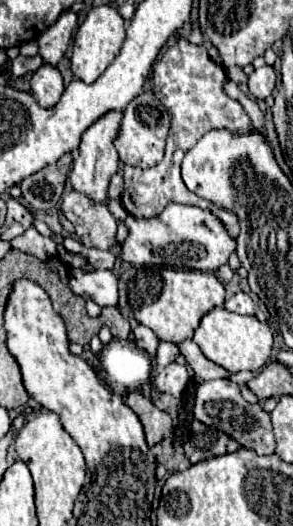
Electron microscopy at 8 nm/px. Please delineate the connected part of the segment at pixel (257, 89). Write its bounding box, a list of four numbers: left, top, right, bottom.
[249,65,275,99]

